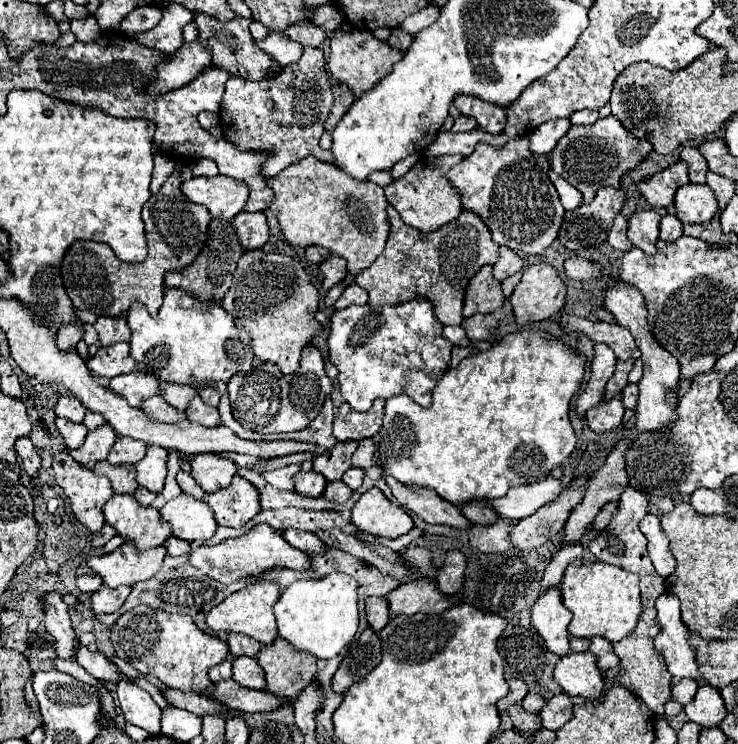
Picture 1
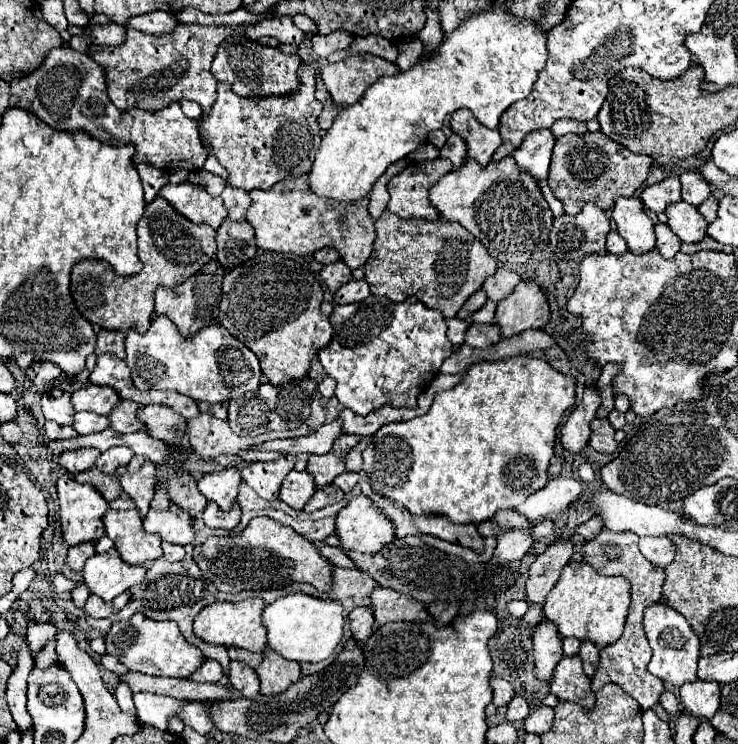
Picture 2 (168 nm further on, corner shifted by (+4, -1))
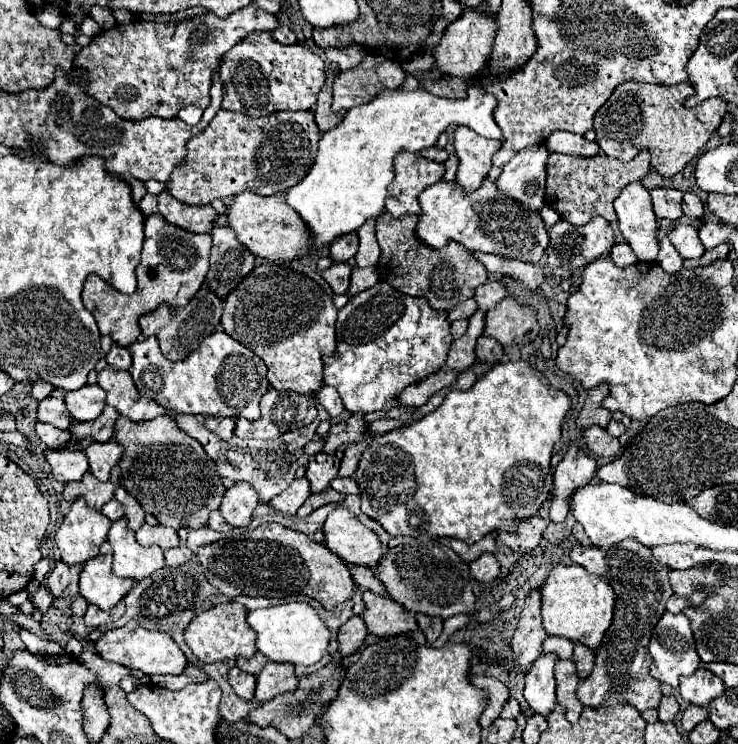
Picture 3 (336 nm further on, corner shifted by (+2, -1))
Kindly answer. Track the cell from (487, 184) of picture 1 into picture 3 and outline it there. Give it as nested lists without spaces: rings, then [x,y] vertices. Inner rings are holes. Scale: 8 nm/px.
[[[484,179],[476,193],[462,193],[458,185],[438,181],[436,185],[424,189],[418,201],[422,213],[418,217],[416,237],[432,249],[442,249],[448,241],[456,241],[470,251],[484,251],[506,259],[538,263],[548,247],[548,233],[540,215],[526,211],[516,201],[506,199],[490,179]]]

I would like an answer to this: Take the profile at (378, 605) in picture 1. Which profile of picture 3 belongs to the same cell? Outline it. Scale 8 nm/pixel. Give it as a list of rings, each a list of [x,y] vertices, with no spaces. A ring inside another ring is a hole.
[[[352,617],[344,625],[340,625],[340,631],[338,631],[338,653],[340,653],[340,657],[352,655],[362,645],[366,635],[368,633],[366,633],[366,625],[364,625],[362,617]]]

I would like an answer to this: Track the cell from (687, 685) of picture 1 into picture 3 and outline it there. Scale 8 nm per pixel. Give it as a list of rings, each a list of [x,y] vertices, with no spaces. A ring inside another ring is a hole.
[[[662,697],[660,705],[658,705],[658,719],[662,723],[668,723],[668,721],[674,721],[676,713],[678,713],[676,697]]]

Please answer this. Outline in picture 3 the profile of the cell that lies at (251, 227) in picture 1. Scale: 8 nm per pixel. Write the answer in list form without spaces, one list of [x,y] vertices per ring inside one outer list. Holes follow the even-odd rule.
[[[230,227],[212,229],[212,253],[206,285],[220,299],[226,299],[232,289],[254,269],[254,255],[236,239]]]

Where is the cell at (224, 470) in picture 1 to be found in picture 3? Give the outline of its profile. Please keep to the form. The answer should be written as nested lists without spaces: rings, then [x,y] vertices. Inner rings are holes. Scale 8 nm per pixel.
[[[234,483],[234,487],[226,489],[220,515],[232,527],[248,527],[252,521],[252,511],[258,507],[260,499],[256,491],[248,483]]]

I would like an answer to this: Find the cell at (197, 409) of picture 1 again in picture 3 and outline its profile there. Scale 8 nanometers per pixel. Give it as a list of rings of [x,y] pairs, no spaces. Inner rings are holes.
[[[106,367],[98,373],[98,385],[106,391],[106,405],[112,405],[122,417],[140,423],[168,413],[164,407],[156,405],[152,399],[138,395],[128,371],[116,371]]]

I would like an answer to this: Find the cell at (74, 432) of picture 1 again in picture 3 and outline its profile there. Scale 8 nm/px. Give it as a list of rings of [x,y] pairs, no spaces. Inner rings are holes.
[[[36,423],[36,437],[46,445],[46,449],[60,449],[70,441],[68,431],[60,431],[48,423]]]

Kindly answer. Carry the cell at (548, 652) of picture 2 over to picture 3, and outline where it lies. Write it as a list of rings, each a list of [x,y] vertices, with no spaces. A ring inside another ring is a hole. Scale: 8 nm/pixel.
[[[552,653],[542,655],[530,667],[530,671],[526,675],[524,699],[526,699],[528,707],[542,717],[548,717],[552,713],[552,709],[556,707],[554,663],[556,663],[556,655],[552,655]]]

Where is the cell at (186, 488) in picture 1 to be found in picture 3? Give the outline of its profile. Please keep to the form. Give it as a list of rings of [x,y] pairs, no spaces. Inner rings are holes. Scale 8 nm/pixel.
[[[160,415],[144,423],[132,423],[118,417],[114,441],[124,447],[118,463],[122,487],[136,497],[142,509],[148,515],[154,515],[160,525],[172,529],[200,529],[206,525],[210,511],[220,507],[226,487],[222,485],[214,461],[196,439],[178,429],[172,417]]]

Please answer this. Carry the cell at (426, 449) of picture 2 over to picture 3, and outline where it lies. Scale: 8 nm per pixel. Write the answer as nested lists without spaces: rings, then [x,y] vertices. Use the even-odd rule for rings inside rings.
[[[502,361],[486,371],[472,389],[448,393],[434,413],[374,439],[370,455],[362,455],[354,473],[362,491],[362,511],[376,519],[392,537],[408,535],[420,541],[456,537],[472,545],[494,531],[512,533],[518,521],[534,517],[550,497],[550,457],[554,443],[560,439],[560,425],[568,409],[568,395],[554,389],[526,361]]]

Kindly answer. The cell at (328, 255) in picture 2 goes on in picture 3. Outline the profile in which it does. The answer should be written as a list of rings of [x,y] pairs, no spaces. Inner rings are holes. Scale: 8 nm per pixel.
[[[350,233],[348,237],[338,237],[330,245],[332,261],[348,261],[358,251],[358,233]]]

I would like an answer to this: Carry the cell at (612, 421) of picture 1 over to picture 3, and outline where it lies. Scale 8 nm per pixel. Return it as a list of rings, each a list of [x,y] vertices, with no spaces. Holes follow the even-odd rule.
[[[596,425],[584,429],[584,443],[588,451],[598,457],[614,457],[620,453],[620,441]]]

